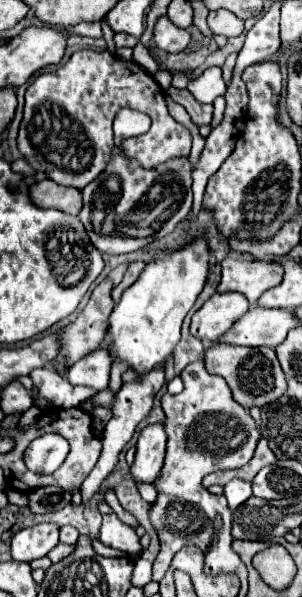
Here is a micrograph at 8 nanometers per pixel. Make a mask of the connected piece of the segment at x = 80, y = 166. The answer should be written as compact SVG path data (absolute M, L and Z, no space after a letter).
M108 50L74 52L64 66L40 74L28 86L18 150L36 170L44 170L46 176L58 184L84 188L110 160L114 148L112 120L120 108L140 110L152 118L152 126L146 134L122 142L122 150L128 158L138 160L144 168L154 168L164 160L190 154L190 130L170 116L164 92L156 80L136 62L120 60Z

